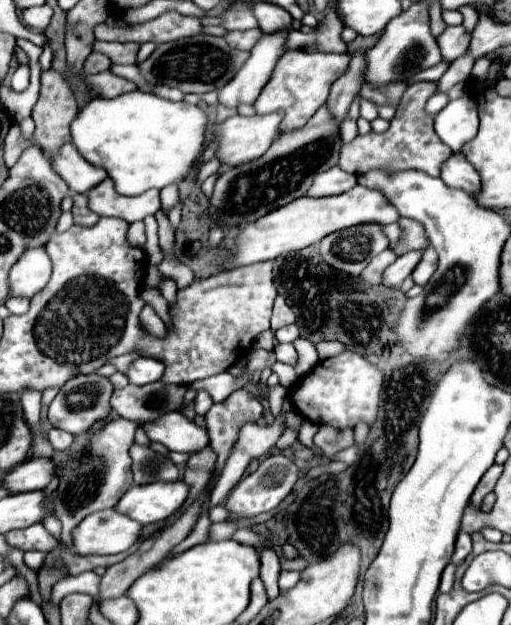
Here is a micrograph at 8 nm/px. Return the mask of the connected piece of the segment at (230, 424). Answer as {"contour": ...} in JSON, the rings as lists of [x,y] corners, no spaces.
{"contour":[[[246,389],[234,391],[226,401],[214,403],[206,413],[206,429],[210,447],[218,453],[216,477],[220,475],[224,461],[238,437],[238,431],[248,421],[262,419],[262,405]]]}

